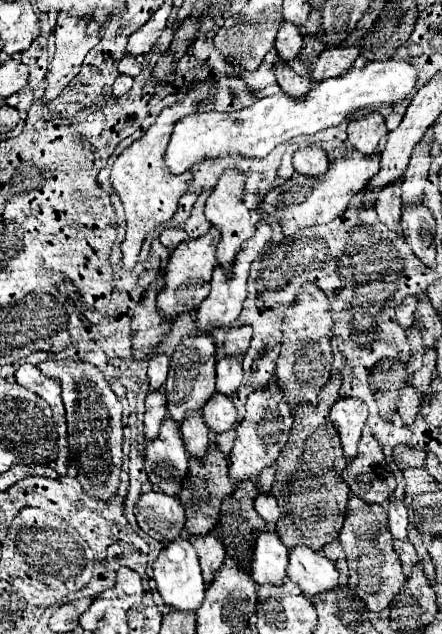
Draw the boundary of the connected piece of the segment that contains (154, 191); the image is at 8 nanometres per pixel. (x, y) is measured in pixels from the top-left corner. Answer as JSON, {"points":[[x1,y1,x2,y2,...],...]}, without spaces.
{"points":[[210,81,200,83,182,101,178,101,170,107,164,107,162,113,156,117,156,121,146,129,146,133,116,157,116,161,112,165,110,181,112,181,112,189,118,193,122,205,124,205,124,211,126,211,128,231,126,231,126,239,122,241,122,267,124,269,134,269,146,235,150,231,154,231,158,225,162,225,174,217,176,207,178,207,178,199,190,187,190,179,192,179,190,171,186,171,182,175,172,175,168,171,168,167,164,165,164,153,166,153,166,147,170,141,170,133,172,133,174,123,178,119,194,113,200,101,206,103,214,95,216,95,216,89,212,87]]}

